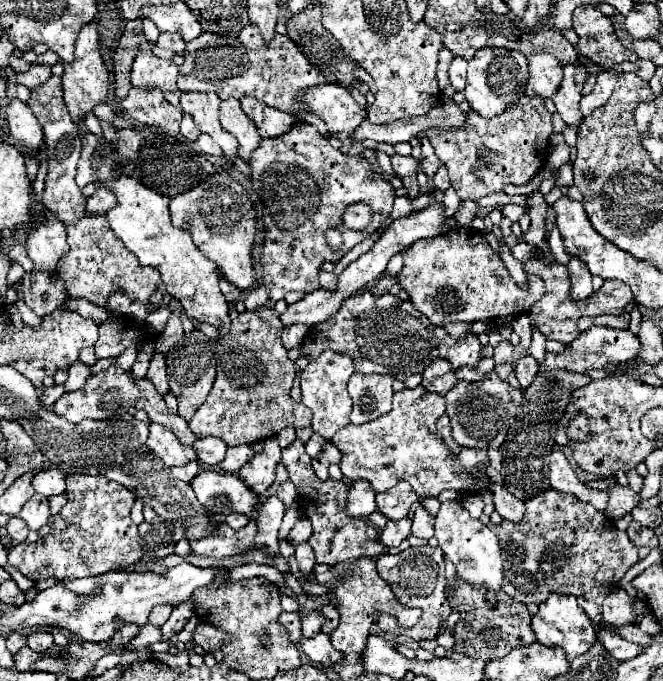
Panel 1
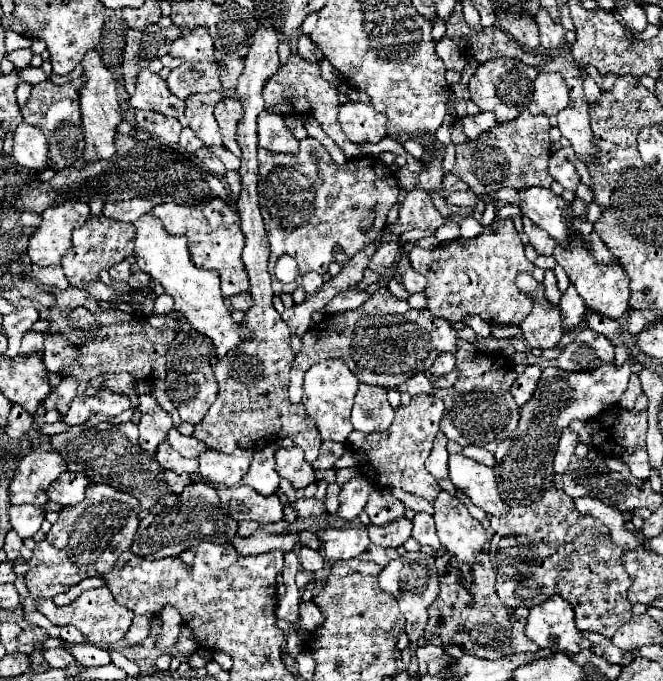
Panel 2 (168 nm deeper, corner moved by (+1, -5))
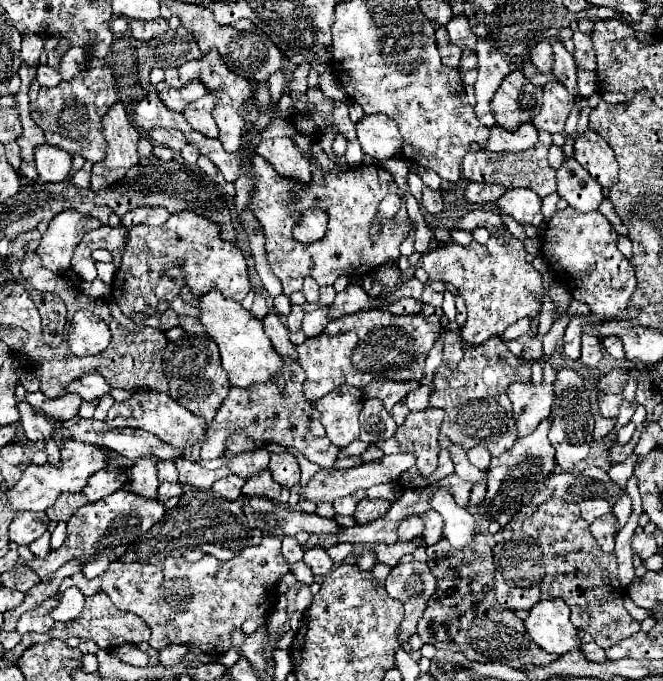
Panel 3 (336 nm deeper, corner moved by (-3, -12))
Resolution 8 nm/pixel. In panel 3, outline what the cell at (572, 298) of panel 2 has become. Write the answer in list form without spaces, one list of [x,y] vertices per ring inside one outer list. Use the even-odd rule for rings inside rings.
[[[575,316],[571,318],[567,330],[565,330],[565,336],[563,336],[563,352],[567,358],[571,360],[577,360],[581,356],[581,316]]]

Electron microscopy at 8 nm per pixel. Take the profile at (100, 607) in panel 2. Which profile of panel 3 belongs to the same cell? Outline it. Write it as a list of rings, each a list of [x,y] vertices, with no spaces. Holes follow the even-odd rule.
[[[97,592],[89,598],[85,598],[85,608],[83,612],[75,618],[75,620],[69,620],[67,622],[56,621],[49,632],[36,633],[29,632],[23,635],[20,643],[13,649],[5,651],[3,658],[14,661],[14,656],[19,658],[22,653],[29,648],[29,646],[35,644],[43,644],[53,639],[67,640],[70,637],[83,638],[83,640],[93,640],[97,642],[99,648],[103,650],[113,650],[117,648],[117,644],[141,644],[141,642],[149,642],[151,638],[151,628],[145,624],[145,620],[141,620],[137,614],[133,612],[123,612],[119,610],[105,592]]]

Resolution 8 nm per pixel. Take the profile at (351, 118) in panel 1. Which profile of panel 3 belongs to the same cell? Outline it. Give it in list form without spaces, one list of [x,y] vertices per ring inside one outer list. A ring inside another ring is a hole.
[[[365,116],[357,124],[357,138],[363,152],[375,160],[389,160],[403,154],[403,136],[395,120],[387,116]]]

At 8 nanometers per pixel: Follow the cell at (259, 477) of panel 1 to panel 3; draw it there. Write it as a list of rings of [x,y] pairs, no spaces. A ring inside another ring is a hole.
[[[263,470],[263,472],[253,474],[253,476],[245,482],[245,486],[241,488],[241,494],[246,497],[265,497],[276,501],[280,498],[281,486],[273,482],[271,472]]]

